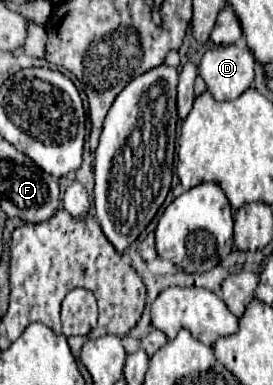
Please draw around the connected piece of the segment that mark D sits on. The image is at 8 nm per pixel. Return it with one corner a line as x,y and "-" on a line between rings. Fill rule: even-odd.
214,46
200,62
200,76
216,100
236,100
254,80
254,56
246,46

